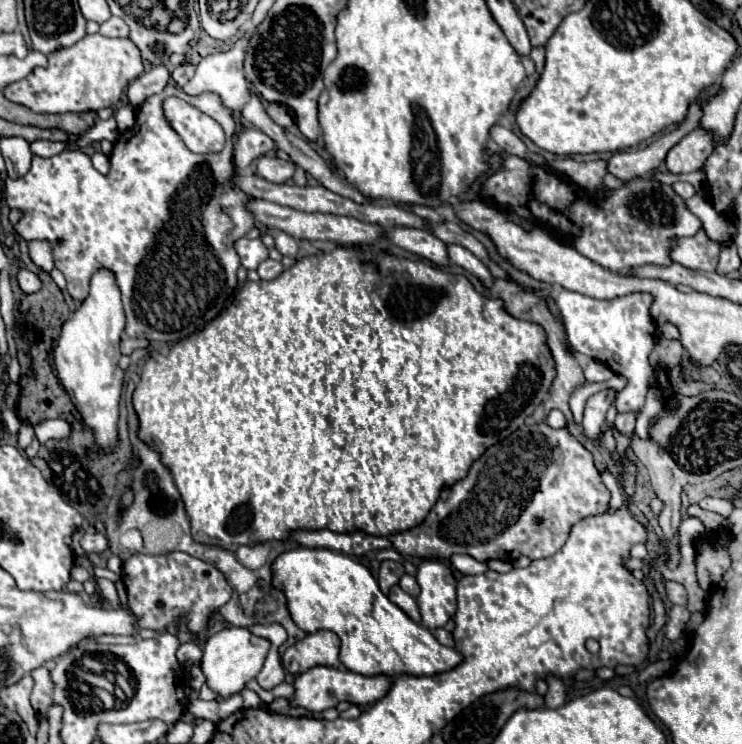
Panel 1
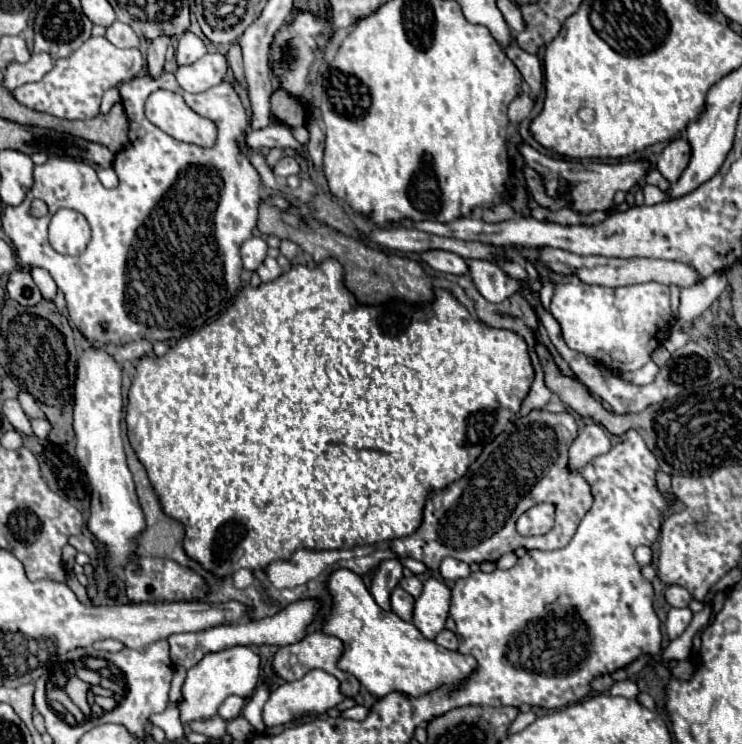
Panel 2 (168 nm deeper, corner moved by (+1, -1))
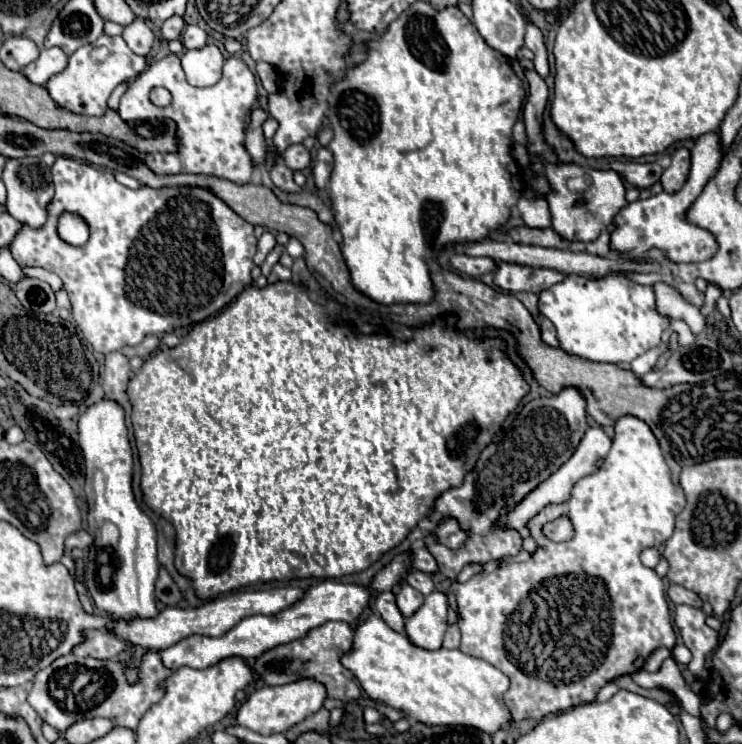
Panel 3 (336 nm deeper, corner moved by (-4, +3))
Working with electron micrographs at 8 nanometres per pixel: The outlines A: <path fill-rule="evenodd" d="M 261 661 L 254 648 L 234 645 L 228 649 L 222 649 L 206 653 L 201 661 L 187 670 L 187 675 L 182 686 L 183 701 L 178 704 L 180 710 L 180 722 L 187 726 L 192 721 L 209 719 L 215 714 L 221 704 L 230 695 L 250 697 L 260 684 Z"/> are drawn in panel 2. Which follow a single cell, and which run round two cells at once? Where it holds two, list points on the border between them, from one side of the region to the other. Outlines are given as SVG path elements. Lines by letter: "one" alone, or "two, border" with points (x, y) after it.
A: one

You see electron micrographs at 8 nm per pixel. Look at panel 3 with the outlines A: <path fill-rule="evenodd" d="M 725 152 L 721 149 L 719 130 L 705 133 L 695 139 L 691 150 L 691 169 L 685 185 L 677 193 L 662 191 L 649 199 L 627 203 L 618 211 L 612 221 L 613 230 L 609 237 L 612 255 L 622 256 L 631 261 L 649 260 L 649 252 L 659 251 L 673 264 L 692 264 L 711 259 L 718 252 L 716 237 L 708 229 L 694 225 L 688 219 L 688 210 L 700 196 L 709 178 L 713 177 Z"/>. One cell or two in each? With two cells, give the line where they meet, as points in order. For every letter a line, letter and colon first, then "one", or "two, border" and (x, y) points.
A: one

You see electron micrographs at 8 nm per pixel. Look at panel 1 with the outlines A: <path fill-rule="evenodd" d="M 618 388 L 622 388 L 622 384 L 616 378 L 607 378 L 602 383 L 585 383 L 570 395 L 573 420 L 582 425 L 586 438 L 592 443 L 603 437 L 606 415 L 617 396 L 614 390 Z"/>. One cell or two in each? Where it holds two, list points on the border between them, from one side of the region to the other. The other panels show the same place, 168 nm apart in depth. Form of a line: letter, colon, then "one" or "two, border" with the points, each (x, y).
A: two, border (613, 391), (610, 388), (606, 388), (594, 393), (585, 402), (581, 423)

